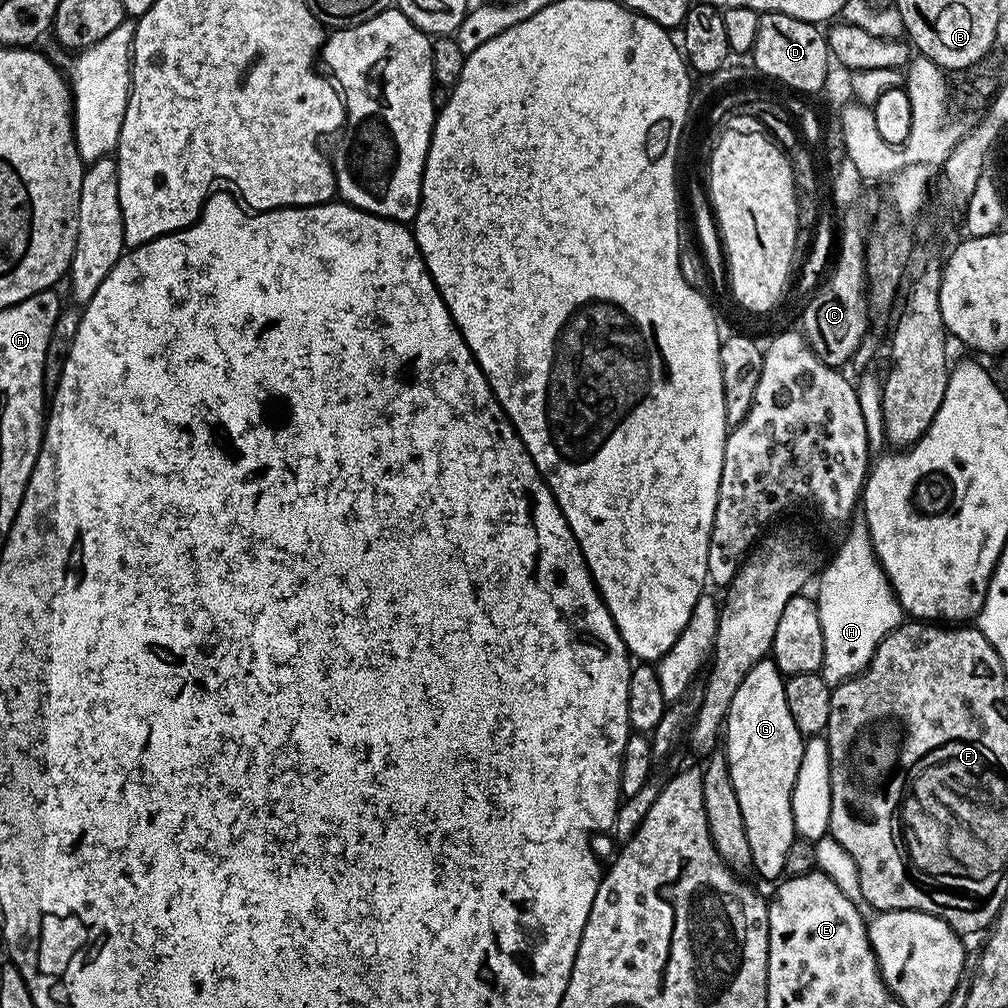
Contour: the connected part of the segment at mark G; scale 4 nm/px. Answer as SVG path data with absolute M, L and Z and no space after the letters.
M771 658L757 662L742 678L734 702L730 702L726 727L722 733L722 748L728 757L730 782L734 782L734 794L738 794L738 806L742 806L742 822L746 822L746 838L750 842L752 868L764 880L776 882L785 875L786 854L796 841L796 827L792 813L792 791L798 778L798 766L802 762L805 737L801 736L794 718L790 718L790 706L786 706L785 677L776 669Z

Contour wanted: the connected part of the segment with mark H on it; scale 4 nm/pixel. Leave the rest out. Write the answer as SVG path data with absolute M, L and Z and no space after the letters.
M863 518L851 521L848 533L840 544L840 549L832 556L832 561L819 573L820 589L814 592L814 599L818 606L818 622L822 622L822 638L824 639L824 667L822 675L825 682L830 686L841 684L843 680L849 680L857 676L864 667L872 661L882 638L890 634L896 627L905 623L906 613L898 602L892 583L888 581L888 575L884 567L880 565L879 558L870 538L868 524Z

